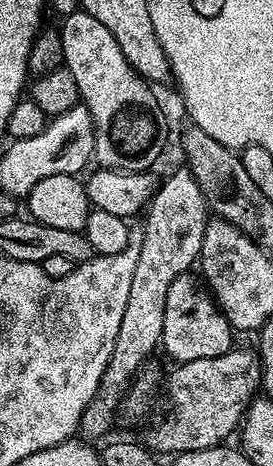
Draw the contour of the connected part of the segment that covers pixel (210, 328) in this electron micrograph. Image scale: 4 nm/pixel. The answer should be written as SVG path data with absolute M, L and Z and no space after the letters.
M192 273L180 274L168 287L163 328L161 348L177 364L192 362L193 359L216 358L234 347L234 330L226 317L218 311L205 284Z

